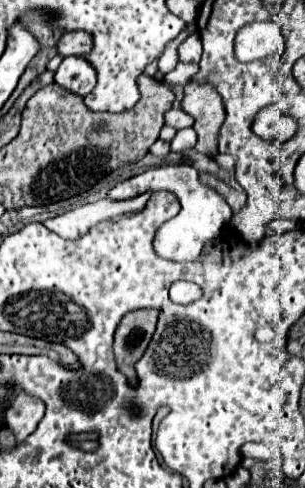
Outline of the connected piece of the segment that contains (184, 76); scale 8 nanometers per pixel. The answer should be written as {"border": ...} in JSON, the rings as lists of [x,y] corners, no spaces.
{"border":[[[177,62],[177,66],[175,66],[169,74],[165,74],[163,80],[165,80],[167,84],[171,84],[171,86],[187,86],[189,80],[191,80],[191,76],[197,72],[197,68],[199,68],[199,64]]]}

